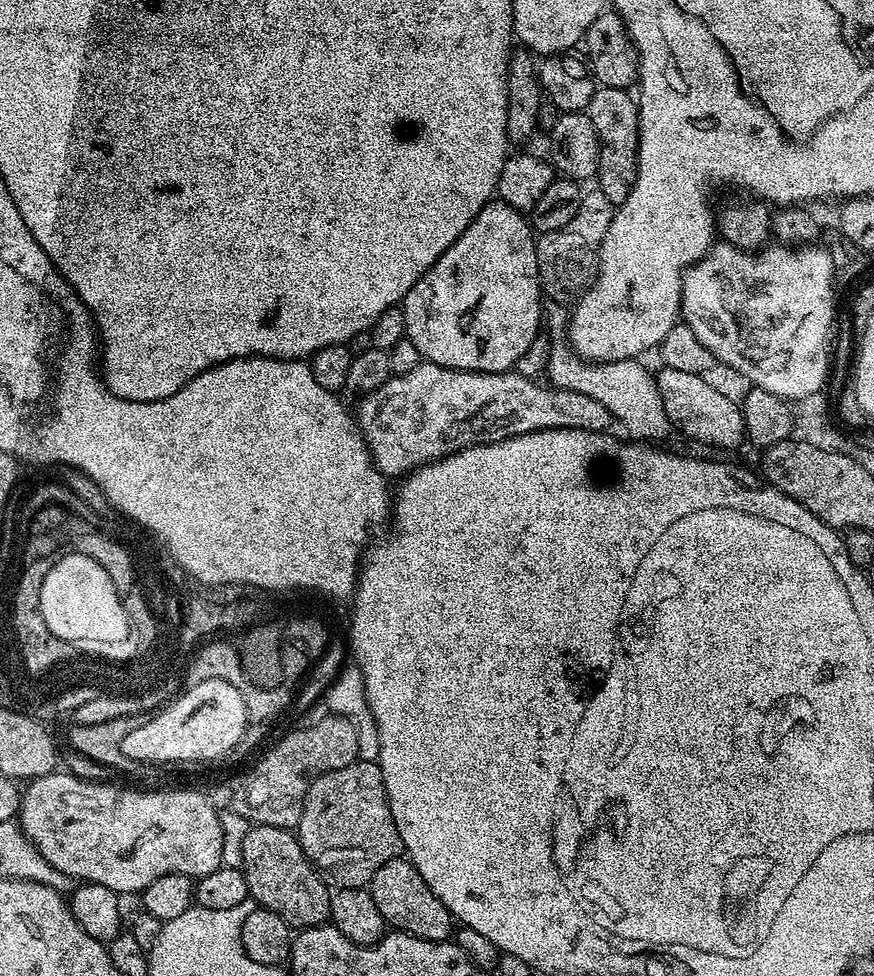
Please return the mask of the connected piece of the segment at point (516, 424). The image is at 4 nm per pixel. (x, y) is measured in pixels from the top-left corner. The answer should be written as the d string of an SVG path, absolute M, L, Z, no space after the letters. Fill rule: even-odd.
M422 362L410 374L401 376L393 374L378 390L367 393L360 404L360 409L355 409L354 416L358 421L359 431L362 433L364 442L372 454L372 463L384 473L385 477L403 477L414 468L419 468L421 464L431 464L433 460L441 459L445 456L452 456L455 452L461 452L463 448L470 448L473 444L486 444L493 440L502 440L509 436L521 436L527 432L541 432L543 428L573 428L574 430L586 430L587 432L603 432L605 434L613 431L612 427L618 424L616 415L608 410L598 398L590 398L590 394L582 394L573 388L558 388L547 386L543 388L536 380L531 380L528 376L523 376L520 370L509 370L507 372L464 372L461 368L444 368L440 364L430 364Z

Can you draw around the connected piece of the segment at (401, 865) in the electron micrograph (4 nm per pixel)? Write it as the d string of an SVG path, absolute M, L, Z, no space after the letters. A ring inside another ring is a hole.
M397 858L386 862L386 866L382 866L382 870L374 874L367 889L374 898L378 914L382 914L389 929L405 932L408 936L417 936L423 940L447 941L453 935L454 917L451 910L444 905L442 898L438 898L438 894L434 894L434 890L430 890L430 886L426 886L426 878L418 874L411 860Z

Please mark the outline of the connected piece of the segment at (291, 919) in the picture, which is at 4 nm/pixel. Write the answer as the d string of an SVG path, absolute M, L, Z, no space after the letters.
M269 824L249 827L238 856L244 859L242 871L248 883L249 897L259 907L278 914L278 918L286 921L293 930L329 923L332 892L327 888L325 877L305 856L295 831Z

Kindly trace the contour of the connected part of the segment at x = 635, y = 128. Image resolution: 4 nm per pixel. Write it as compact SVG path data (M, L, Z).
M597 87L587 109L594 130L600 134L600 157L594 177L598 191L606 194L614 205L621 205L636 185L636 171L640 168L640 110L638 100L629 89Z

